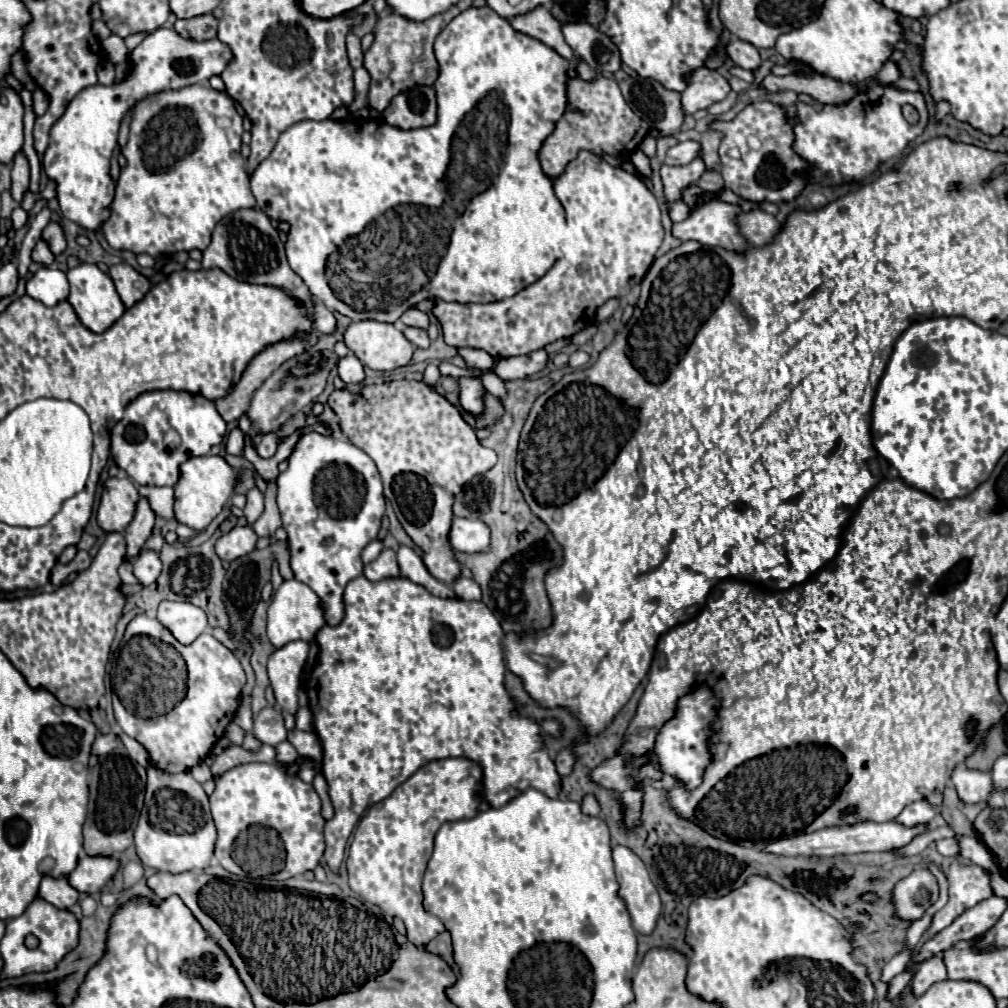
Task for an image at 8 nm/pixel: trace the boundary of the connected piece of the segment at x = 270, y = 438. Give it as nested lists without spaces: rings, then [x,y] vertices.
[[[266,432],[266,434],[262,436],[262,442],[260,442],[260,446],[256,448],[256,452],[258,452],[258,456],[262,456],[262,458],[272,458],[274,452],[276,452],[276,448],[278,448],[278,432]]]

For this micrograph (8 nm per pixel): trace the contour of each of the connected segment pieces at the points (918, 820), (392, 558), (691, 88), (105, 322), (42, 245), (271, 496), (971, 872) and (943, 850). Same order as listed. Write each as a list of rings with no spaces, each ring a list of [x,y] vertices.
[[[920,800],[920,802],[914,802],[910,806],[906,806],[898,816],[896,816],[896,822],[900,822],[902,826],[918,826],[918,824],[926,824],[934,818],[936,810],[926,804],[926,800]]]
[[[384,550],[378,560],[370,562],[364,566],[364,576],[372,582],[384,580],[384,578],[392,578],[392,576],[400,576],[398,572],[398,562],[396,562],[396,552],[394,550]]]
[[[700,66],[700,68],[692,70],[690,82],[686,84],[686,88],[680,94],[682,112],[686,116],[690,116],[702,108],[710,108],[712,104],[724,100],[728,92],[730,92],[730,84],[716,70]]]
[[[80,264],[76,268],[68,270],[68,282],[70,282],[70,296],[68,302],[72,304],[72,308],[76,310],[80,322],[90,328],[92,332],[104,332],[106,328],[110,328],[126,310],[126,306],[122,304],[112,278],[102,272],[96,264]]]
[[[40,240],[40,242],[36,244],[36,248],[34,248],[34,252],[32,252],[32,260],[34,260],[34,262],[40,262],[40,264],[44,264],[44,266],[50,266],[50,264],[54,262],[54,254],[50,252],[50,248],[48,248],[48,244],[46,244],[44,240]]]
[[[270,482],[270,484],[268,484],[268,490],[264,492],[264,502],[266,502],[264,514],[262,514],[262,516],[258,518],[258,522],[252,526],[258,538],[274,536],[274,532],[282,526],[282,522],[280,522],[280,512],[278,512],[278,506],[276,506],[276,482]]]
[[[958,856],[956,862],[950,866],[946,878],[948,878],[950,900],[940,912],[934,914],[930,926],[930,930],[934,932],[950,926],[952,920],[958,914],[962,914],[966,908],[972,908],[974,904],[992,896],[988,874],[980,866],[972,864],[962,856]]]
[[[938,840],[936,842],[936,848],[938,848],[938,852],[942,854],[942,856],[956,856],[958,854],[958,844],[956,844],[956,840]]]

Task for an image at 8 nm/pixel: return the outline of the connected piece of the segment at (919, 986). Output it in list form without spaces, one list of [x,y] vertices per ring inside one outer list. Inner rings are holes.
[[[932,956],[930,960],[924,960],[918,966],[918,972],[912,980],[912,994],[914,998],[922,996],[934,982],[946,980],[946,966],[942,962],[942,956]]]

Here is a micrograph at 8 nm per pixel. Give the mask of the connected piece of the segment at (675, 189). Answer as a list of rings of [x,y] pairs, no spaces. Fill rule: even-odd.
[[[702,156],[694,158],[686,166],[668,166],[668,164],[662,164],[660,176],[662,176],[662,182],[664,182],[664,192],[666,192],[668,204],[680,200],[682,198],[682,190],[686,186],[690,186],[690,184],[696,184],[704,170],[706,170],[706,166],[702,162]]]

